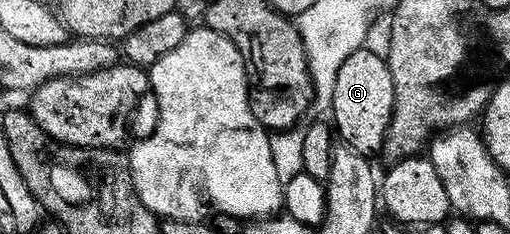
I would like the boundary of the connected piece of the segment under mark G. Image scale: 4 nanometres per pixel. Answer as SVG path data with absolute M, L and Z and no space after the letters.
M362 48L347 56L339 67L336 77L332 125L335 134L344 145L366 156L376 155L389 132L389 121L393 111L393 81L389 63L370 48Z

